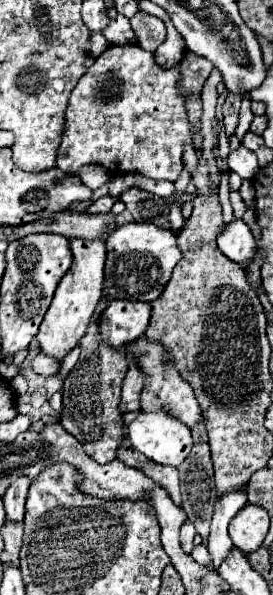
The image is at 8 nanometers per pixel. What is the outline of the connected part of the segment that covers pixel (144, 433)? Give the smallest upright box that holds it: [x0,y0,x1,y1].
[127,409,193,467]

